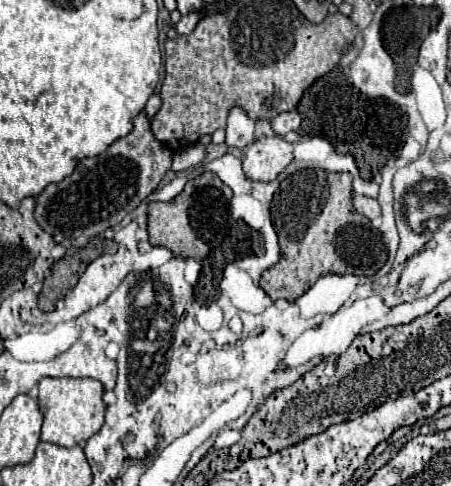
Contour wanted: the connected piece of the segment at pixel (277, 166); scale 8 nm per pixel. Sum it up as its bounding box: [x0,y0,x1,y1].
[244,136,292,182]

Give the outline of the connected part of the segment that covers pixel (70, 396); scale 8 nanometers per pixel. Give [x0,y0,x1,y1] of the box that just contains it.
[38,378,104,446]

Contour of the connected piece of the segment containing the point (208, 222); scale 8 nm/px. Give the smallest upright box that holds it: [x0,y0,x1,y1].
[148,172,232,260]

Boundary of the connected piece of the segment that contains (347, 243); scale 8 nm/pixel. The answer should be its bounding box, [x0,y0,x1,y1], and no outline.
[260,170,388,302]

